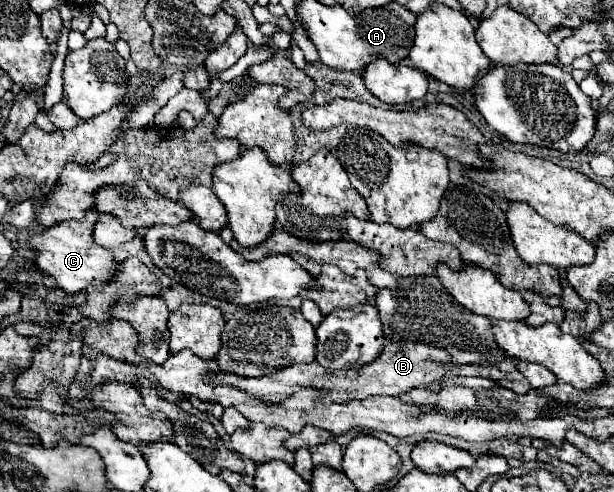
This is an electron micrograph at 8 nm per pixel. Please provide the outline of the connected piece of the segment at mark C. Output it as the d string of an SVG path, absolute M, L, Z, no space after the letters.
M88 211L82 221L62 221L58 225L46 229L40 235L34 235L30 241L30 245L36 253L36 267L46 271L50 277L54 277L58 287L62 291L66 291L68 295L82 293L90 285L102 287L102 285L110 283L114 279L114 275L118 273L118 263L116 263L114 255L108 249L94 243L92 231L94 231L96 221L98 221L98 213Z

